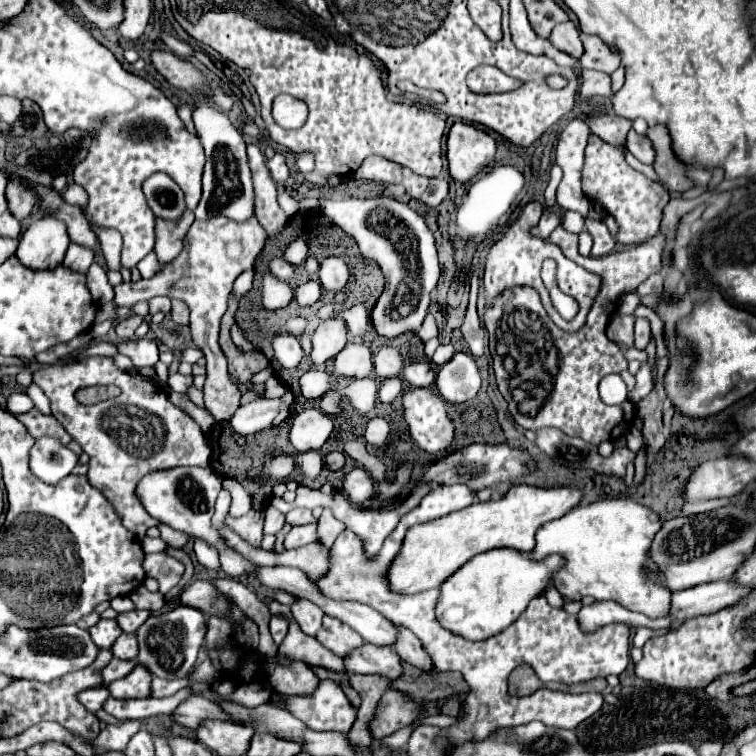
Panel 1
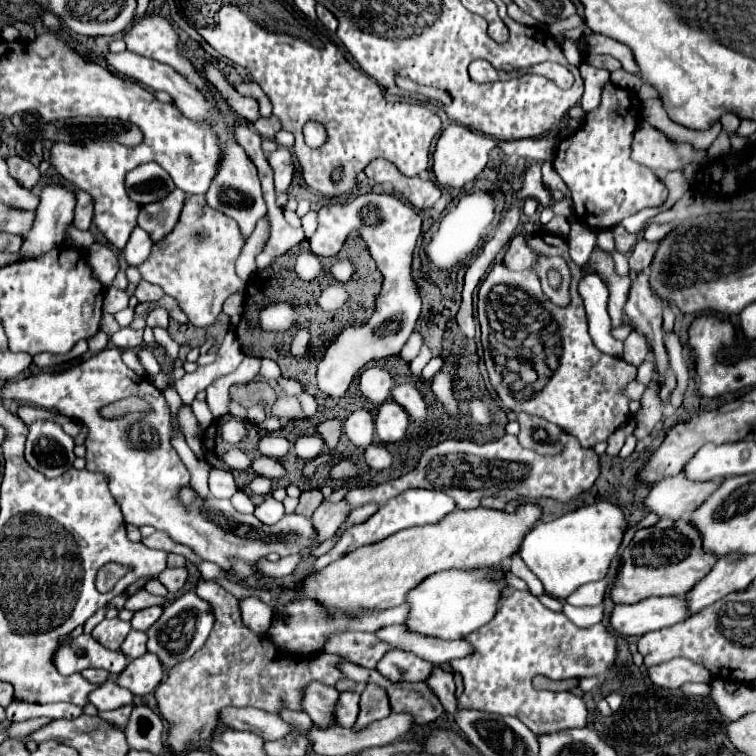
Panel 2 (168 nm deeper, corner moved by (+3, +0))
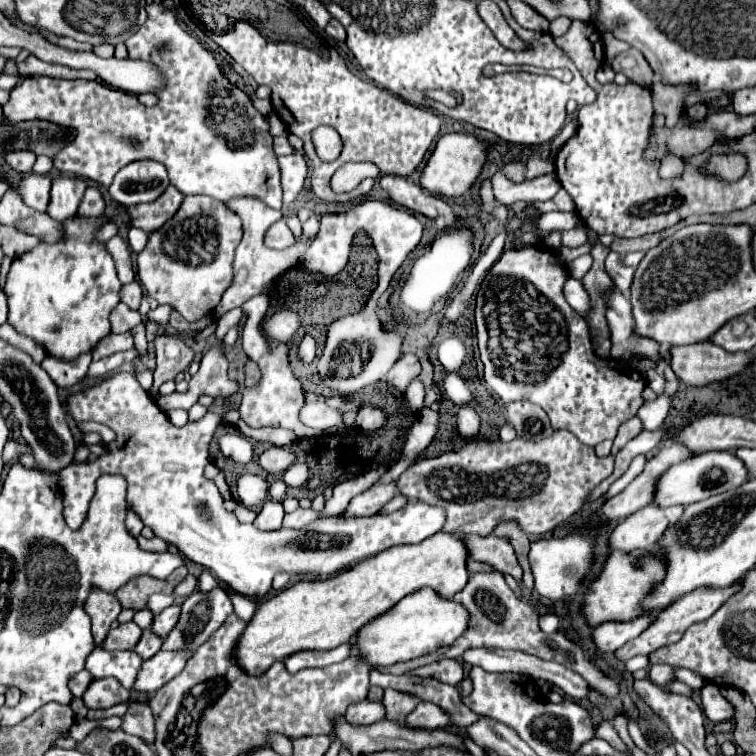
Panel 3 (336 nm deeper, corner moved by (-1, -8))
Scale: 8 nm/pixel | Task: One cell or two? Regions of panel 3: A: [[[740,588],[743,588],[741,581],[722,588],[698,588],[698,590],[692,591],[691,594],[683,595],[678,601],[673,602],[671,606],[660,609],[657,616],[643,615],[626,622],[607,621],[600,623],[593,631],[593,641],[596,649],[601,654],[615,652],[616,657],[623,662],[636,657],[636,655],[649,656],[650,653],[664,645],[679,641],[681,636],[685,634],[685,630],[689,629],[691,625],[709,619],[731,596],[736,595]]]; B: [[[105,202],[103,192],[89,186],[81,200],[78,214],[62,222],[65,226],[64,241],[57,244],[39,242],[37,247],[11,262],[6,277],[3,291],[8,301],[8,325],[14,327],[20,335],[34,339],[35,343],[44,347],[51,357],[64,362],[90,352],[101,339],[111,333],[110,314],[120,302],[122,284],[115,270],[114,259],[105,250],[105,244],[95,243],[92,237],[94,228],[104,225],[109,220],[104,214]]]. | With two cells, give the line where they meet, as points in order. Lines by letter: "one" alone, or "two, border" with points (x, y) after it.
A: two, border (654, 616), (652, 623), (645, 630), (623, 644), (615, 652)
B: two, border (77, 214), (84, 217), (104, 215)

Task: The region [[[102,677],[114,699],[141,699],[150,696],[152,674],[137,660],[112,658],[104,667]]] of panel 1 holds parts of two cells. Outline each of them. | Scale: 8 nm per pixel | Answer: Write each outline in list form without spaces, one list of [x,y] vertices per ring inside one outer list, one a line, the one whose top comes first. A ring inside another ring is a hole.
[[[112,658],[111,662],[108,663],[108,665],[106,665],[102,671],[105,686],[108,686],[109,683],[113,683],[118,679],[122,679],[122,677],[126,677],[126,675],[133,671],[136,664],[137,660],[135,659],[121,660]]]
[[[136,664],[126,677],[118,679],[107,686],[114,699],[141,699],[150,696],[152,674],[143,665]]]

